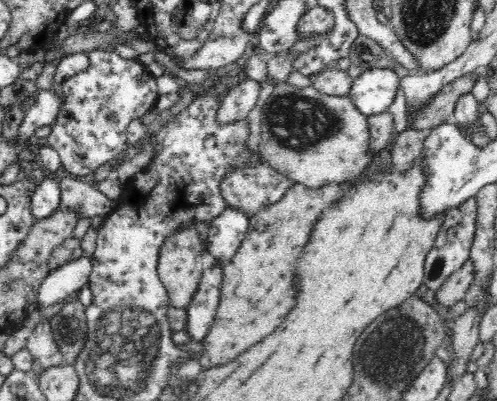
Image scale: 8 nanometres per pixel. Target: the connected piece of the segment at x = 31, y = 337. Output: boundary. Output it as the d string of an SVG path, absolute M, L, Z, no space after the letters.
M42 318L29 332L26 350L33 356L35 370L43 370L64 364L62 353L53 338L48 319Z

